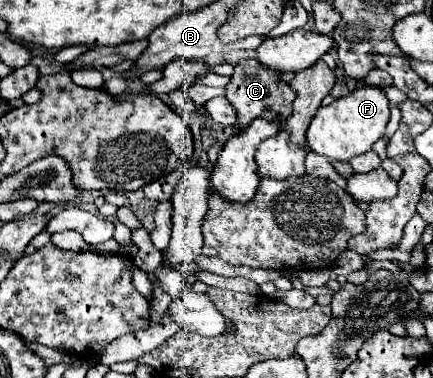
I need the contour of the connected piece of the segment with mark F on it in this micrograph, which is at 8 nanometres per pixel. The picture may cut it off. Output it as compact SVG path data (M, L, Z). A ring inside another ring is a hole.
M373 85L357 87L345 97L335 99L327 107L319 107L307 129L309 149L329 157L331 161L349 161L355 155L361 155L371 149L371 145L385 135L389 121L389 99L383 89Z

